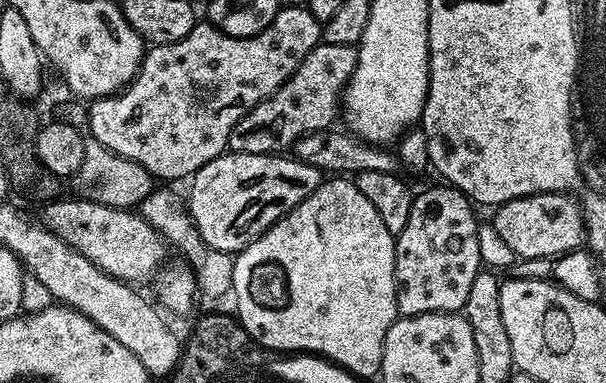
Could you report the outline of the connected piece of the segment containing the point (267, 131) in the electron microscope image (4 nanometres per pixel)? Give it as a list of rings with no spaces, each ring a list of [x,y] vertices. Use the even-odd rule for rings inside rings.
[[[320,41],[307,54],[305,61],[301,61],[301,65],[289,77],[289,81],[285,81],[285,85],[278,87],[269,98],[258,103],[253,109],[249,109],[249,113],[245,113],[245,117],[241,117],[234,133],[234,138],[239,139],[238,146],[249,153],[258,155],[279,153],[290,148],[295,140],[305,137],[309,133],[328,130],[334,124],[331,122],[337,117],[340,118],[343,90],[347,88],[347,83],[353,77],[358,60],[358,46],[333,45]]]

